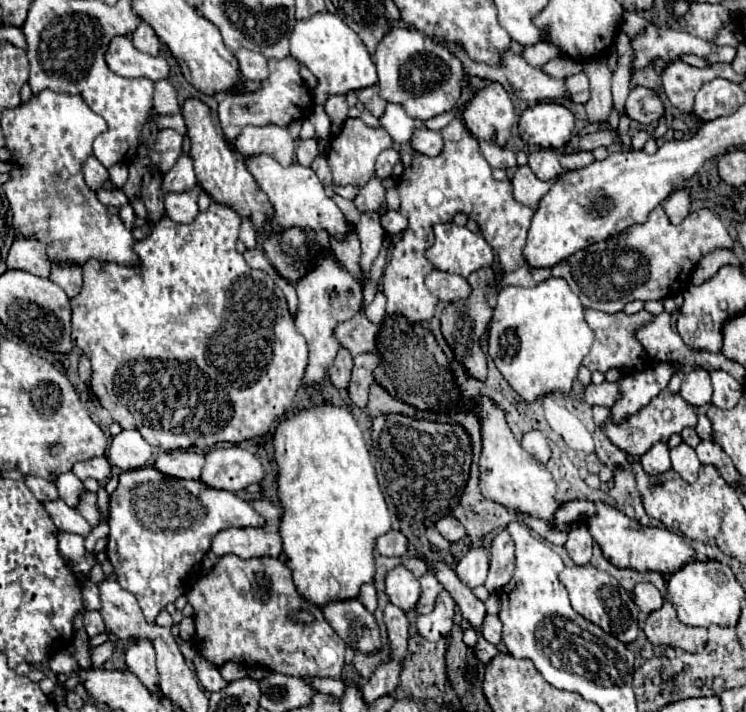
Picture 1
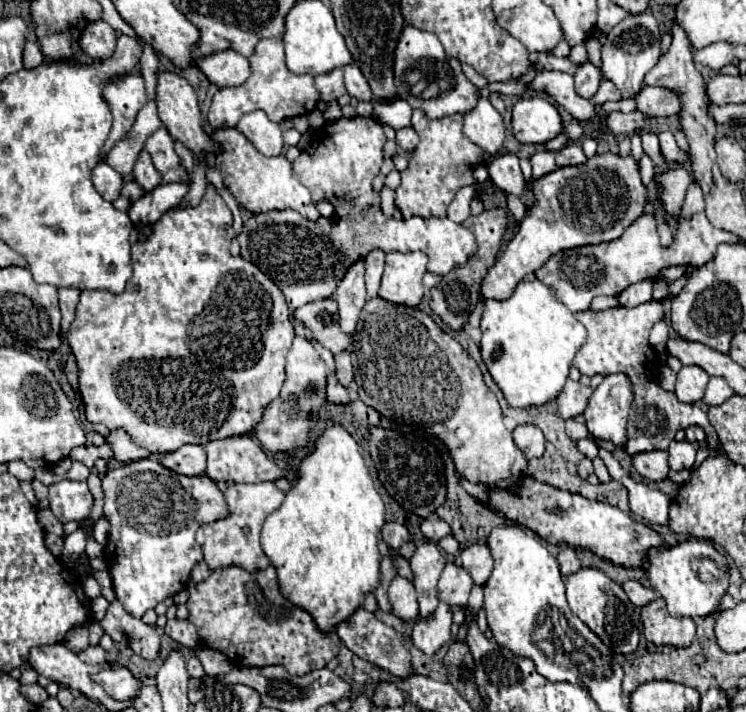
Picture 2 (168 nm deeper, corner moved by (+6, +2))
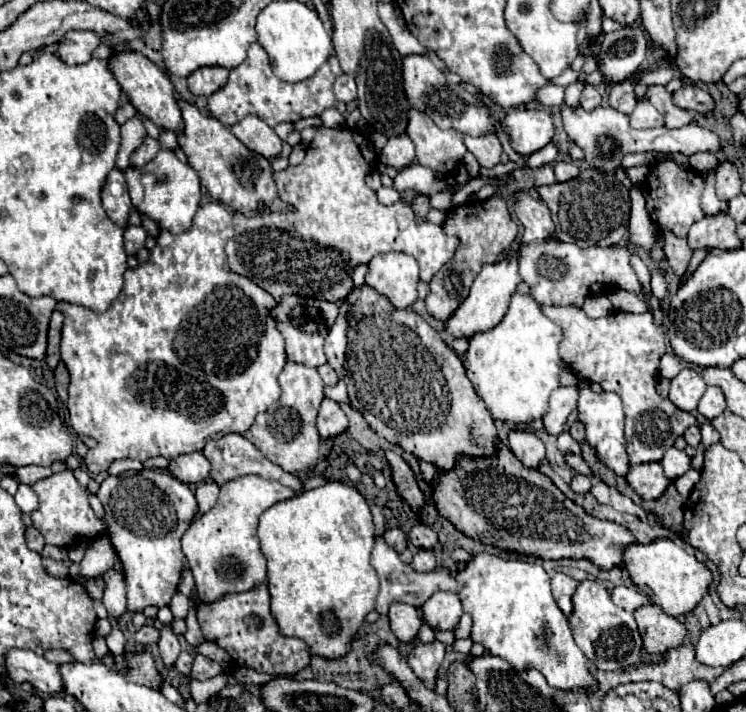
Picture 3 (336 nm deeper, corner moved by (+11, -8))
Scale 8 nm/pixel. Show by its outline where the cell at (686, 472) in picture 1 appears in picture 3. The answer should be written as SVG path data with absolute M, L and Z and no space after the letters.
M672 446L672 448L668 448L664 452L662 466L664 466L664 474L670 480L676 480L678 476L682 476L682 474L688 472L688 468L690 468L690 456L684 450L678 450L678 448Z

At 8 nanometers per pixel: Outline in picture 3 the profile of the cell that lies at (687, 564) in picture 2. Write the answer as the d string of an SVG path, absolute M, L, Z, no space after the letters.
M660 538L650 544L630 544L624 552L622 564L628 570L630 580L652 600L652 604L658 604L668 616L684 616L692 612L714 582L714 570L706 562L700 562L696 556L688 554L670 538Z

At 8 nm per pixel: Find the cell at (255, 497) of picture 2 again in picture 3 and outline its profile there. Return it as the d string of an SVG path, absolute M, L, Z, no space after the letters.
M244 476L244 478L232 480L224 486L220 486L216 506L212 510L208 510L206 514L202 514L198 520L194 520L192 526L188 528L188 532L182 536L182 552L188 558L190 570L196 580L198 598L202 602L214 602L216 598L220 598L228 592L246 592L266 580L266 558L260 552L260 544L258 544L258 536L256 536L258 518L264 510L272 508L276 502L288 500L292 496L294 496L294 490L290 490L278 482L264 480L260 476Z

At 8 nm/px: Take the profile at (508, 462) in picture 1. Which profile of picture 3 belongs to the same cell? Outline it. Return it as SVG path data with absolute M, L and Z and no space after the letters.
M370 286L354 288L348 296L350 326L348 350L344 362L344 382L348 386L350 404L364 416L368 426L390 444L398 444L438 470L448 472L460 456L492 458L498 452L498 430L484 400L476 394L466 376L466 368L452 348L444 344L440 334L426 324L416 312L392 308L392 304Z

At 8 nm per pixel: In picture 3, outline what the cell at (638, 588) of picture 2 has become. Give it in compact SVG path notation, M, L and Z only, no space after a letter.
M616 586L616 588L612 590L612 600L614 600L616 606L620 606L620 608L624 608L624 610L628 610L628 612L634 612L634 610L638 610L640 606L650 604L650 598L648 598L648 596L636 592L636 590L632 590L632 588L626 588L626 586Z

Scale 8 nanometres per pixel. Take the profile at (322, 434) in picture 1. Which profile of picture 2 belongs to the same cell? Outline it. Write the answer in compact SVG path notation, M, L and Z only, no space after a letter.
M339 424L325 428L321 438L317 438L315 452L309 454L299 466L299 480L287 492L281 508L267 516L261 530L261 546L277 570L279 592L291 604L309 612L321 632L333 632L333 628L363 606L365 596L375 592L379 586L381 554L377 548L377 536L383 524L383 500L369 476L363 456L359 454L357 442Z

